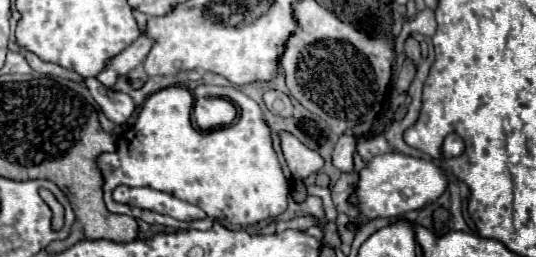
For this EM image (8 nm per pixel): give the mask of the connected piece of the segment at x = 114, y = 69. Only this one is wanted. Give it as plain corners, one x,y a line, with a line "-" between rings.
142,33
128,49
124,49
120,55
116,55
114,59
110,59
108,67
96,79
110,89
116,83
116,79
124,77
128,71
132,71
136,65
140,65
144,61
144,57
152,49
152,45
154,45
152,37
148,37
146,33

